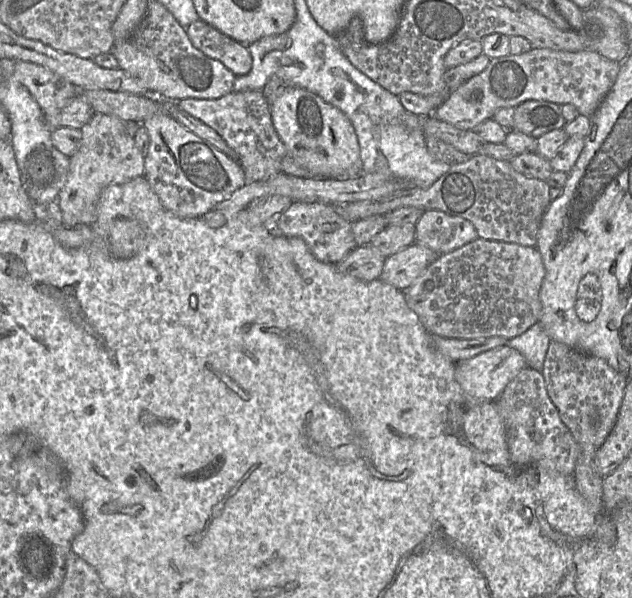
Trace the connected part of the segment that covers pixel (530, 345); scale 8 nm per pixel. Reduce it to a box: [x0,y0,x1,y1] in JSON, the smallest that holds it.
[506,323,551,372]

